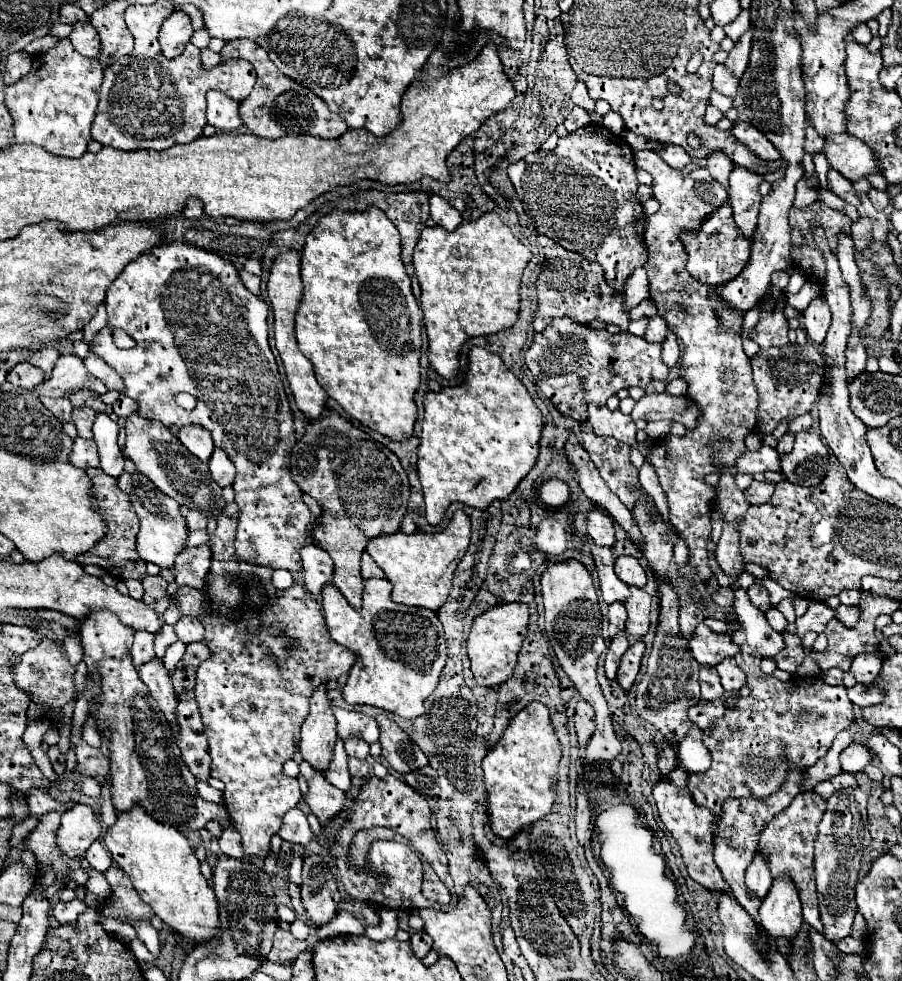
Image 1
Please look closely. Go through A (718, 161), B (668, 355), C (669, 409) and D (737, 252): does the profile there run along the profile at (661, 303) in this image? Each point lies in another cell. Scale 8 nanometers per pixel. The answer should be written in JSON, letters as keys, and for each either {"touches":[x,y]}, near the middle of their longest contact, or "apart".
{"A":{"touches":[714,178]},"B":{"touches":[673,333]},"C":{"touches":[698,412]},"D":{"touches":[688,255]}}

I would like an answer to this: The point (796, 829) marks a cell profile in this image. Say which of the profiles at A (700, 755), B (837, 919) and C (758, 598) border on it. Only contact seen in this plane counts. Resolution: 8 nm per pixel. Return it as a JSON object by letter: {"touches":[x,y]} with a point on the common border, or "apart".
{"A":"apart","B":{"touches":[813,869]},"C":"apart"}

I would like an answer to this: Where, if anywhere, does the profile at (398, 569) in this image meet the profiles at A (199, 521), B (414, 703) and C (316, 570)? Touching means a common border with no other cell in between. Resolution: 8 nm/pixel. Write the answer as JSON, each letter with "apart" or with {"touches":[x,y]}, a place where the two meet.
{"A":"apart","B":{"touches":[405,604]},"C":"apart"}

